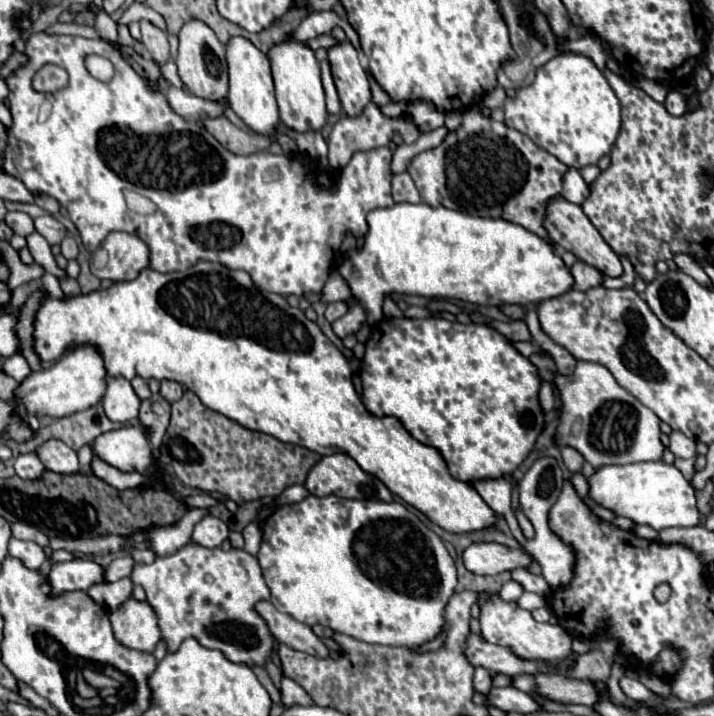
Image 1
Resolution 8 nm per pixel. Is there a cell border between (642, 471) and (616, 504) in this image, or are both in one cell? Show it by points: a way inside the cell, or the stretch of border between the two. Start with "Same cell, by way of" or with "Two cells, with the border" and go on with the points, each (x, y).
Same cell, by way of (637, 490)

